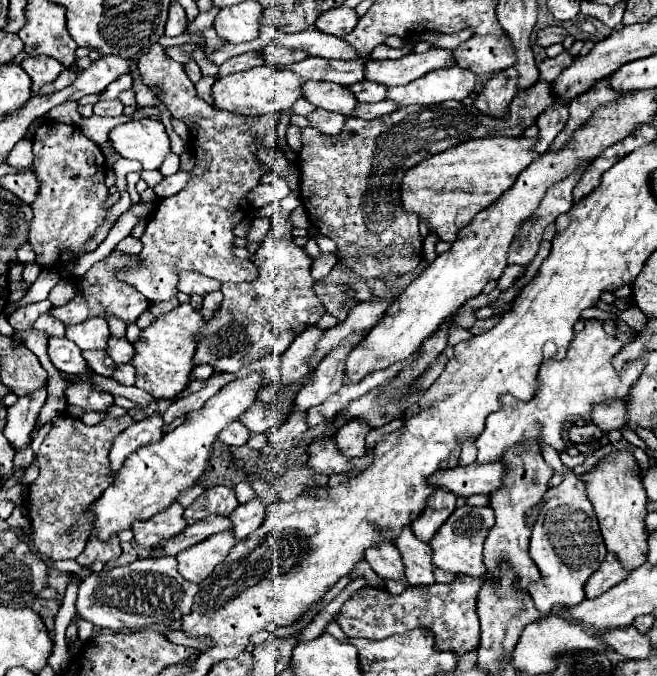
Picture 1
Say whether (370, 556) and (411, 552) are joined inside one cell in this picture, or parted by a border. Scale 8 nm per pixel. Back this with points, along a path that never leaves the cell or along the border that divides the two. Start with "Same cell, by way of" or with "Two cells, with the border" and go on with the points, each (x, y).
Two cells, with the border (394, 543), (396, 545), (396, 548), (398, 548), (400, 554), (402, 555), (402, 562), (404, 563), (407, 581)

